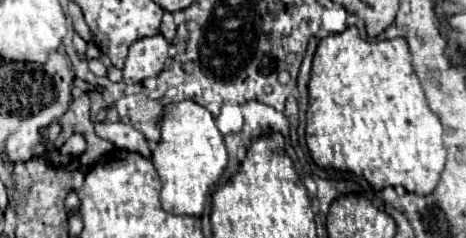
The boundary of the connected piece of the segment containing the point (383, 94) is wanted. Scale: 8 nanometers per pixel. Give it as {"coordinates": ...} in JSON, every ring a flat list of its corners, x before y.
{"coordinates":[[351,26,345,32,327,36,319,42,309,80,307,110,307,148,315,164,363,174,375,190,403,186,407,192,429,194,445,168,441,134,441,122,429,110,419,78,413,72,411,50,405,38,367,42,359,36,357,28]]}

